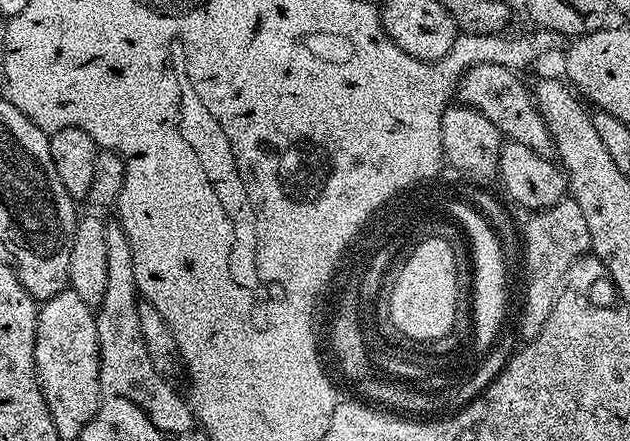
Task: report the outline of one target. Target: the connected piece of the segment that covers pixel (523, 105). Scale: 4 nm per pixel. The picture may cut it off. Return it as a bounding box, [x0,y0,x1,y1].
[454,63,556,158]

